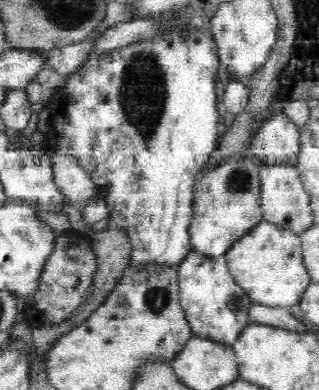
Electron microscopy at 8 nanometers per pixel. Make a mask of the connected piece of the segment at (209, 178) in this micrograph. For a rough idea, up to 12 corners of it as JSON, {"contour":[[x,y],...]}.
{"contour":[[228,154],[197,182],[191,252],[214,261],[264,220],[260,164]]}

